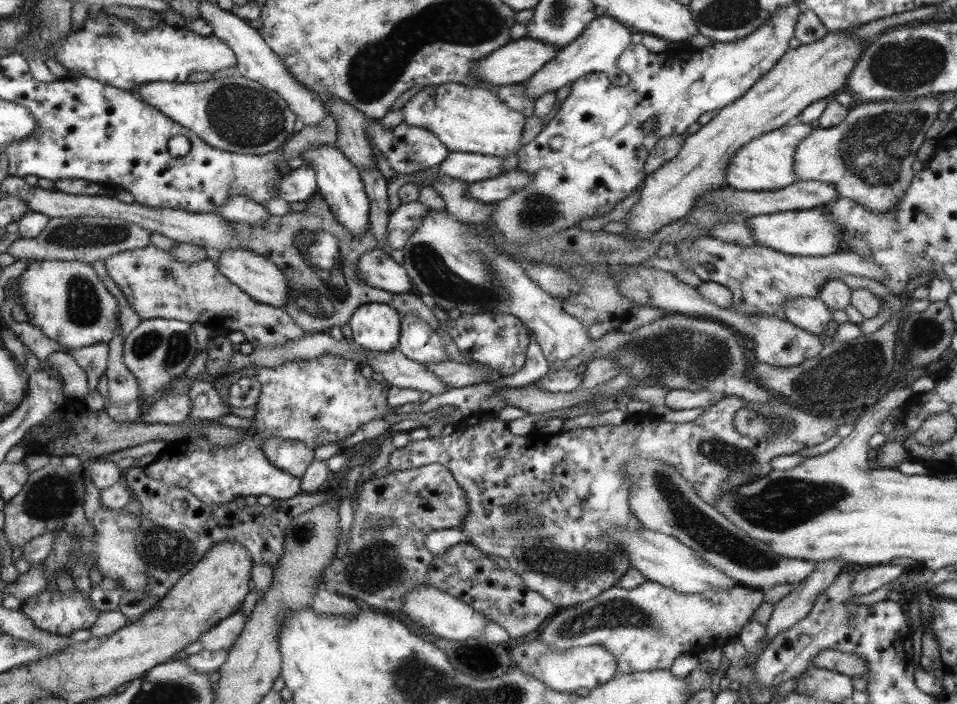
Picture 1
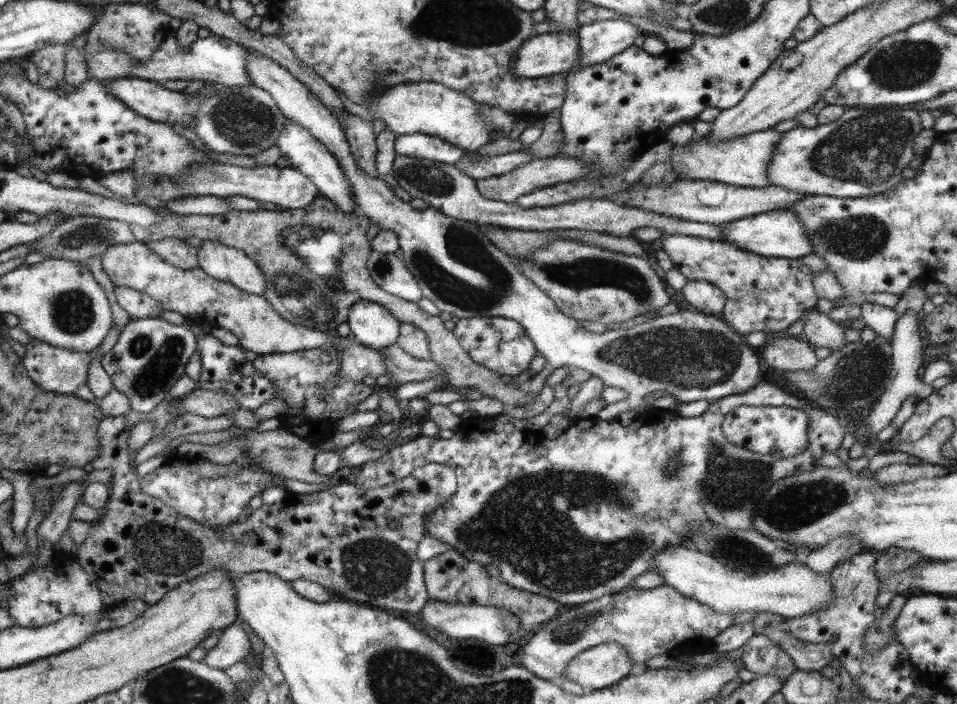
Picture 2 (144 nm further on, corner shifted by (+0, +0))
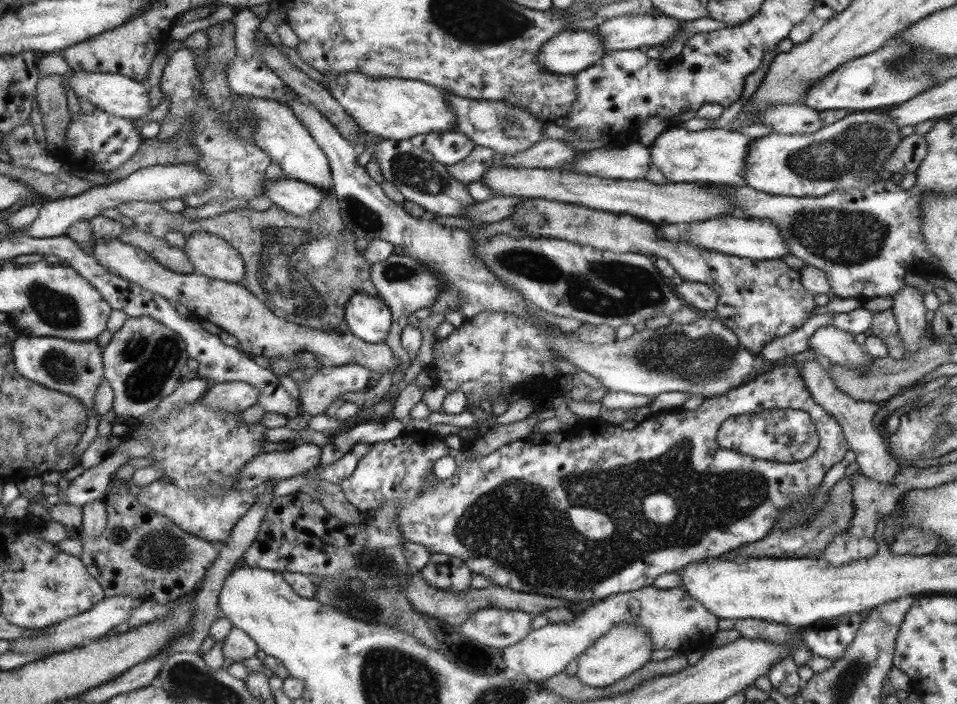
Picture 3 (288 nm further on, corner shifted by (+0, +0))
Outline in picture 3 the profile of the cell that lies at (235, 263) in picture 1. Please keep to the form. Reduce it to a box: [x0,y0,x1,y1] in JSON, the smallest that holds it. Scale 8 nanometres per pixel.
[183,232,245,284]

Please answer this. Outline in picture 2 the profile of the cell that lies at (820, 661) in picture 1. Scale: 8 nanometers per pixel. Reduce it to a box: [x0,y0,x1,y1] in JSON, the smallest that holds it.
[751,612,833,672]

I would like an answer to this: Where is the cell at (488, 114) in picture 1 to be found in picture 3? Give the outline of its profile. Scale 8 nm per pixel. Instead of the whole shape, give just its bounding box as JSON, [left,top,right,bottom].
[323,72,455,140]

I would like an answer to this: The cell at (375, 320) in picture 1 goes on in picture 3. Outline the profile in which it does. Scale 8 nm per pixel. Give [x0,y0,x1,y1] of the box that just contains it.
[345,292,393,344]

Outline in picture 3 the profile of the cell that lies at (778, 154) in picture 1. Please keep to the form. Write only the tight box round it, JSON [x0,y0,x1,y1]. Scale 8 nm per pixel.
[649,126,753,186]

